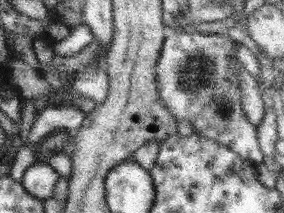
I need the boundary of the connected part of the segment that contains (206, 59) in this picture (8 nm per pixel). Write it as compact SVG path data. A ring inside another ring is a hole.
M185 32L169 33L163 42L163 47L156 65L156 90L162 106L170 111L177 120L190 120L194 126L194 133L218 141L242 158L254 164L263 162L263 154L258 144L257 128L249 121L241 106L240 89L237 76L244 68L234 55L236 42L224 34L198 34Z

